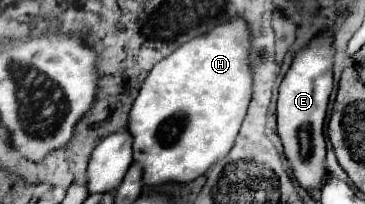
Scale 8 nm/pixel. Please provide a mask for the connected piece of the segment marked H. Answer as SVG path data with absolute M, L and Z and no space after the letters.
M241 16L213 26L209 32L195 36L157 62L145 78L139 96L129 114L129 132L133 134L133 160L143 166L143 182L159 186L165 182L191 182L227 154L235 142L239 126L247 114L253 94L251 68L251 32Z

